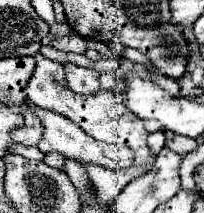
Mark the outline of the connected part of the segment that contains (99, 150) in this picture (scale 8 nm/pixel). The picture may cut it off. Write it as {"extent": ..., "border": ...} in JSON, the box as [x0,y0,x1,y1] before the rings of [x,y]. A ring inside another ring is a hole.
{"extent":[20,104,134,172],"border":[[[24,104],[20,110],[24,110],[24,108],[36,110],[36,114],[42,118],[44,136],[42,136],[38,148],[40,148],[44,154],[48,154],[48,152],[58,152],[58,154],[62,154],[64,158],[74,158],[74,160],[78,160],[78,162],[82,162],[82,164],[98,164],[98,166],[108,168],[108,170],[114,170],[114,172],[132,166],[134,152],[132,152],[128,146],[116,146],[116,144],[108,144],[108,142],[94,140],[94,138],[88,136],[80,126],[72,124],[68,118],[56,116],[54,112],[46,112],[44,108],[34,108],[34,106]]]}

